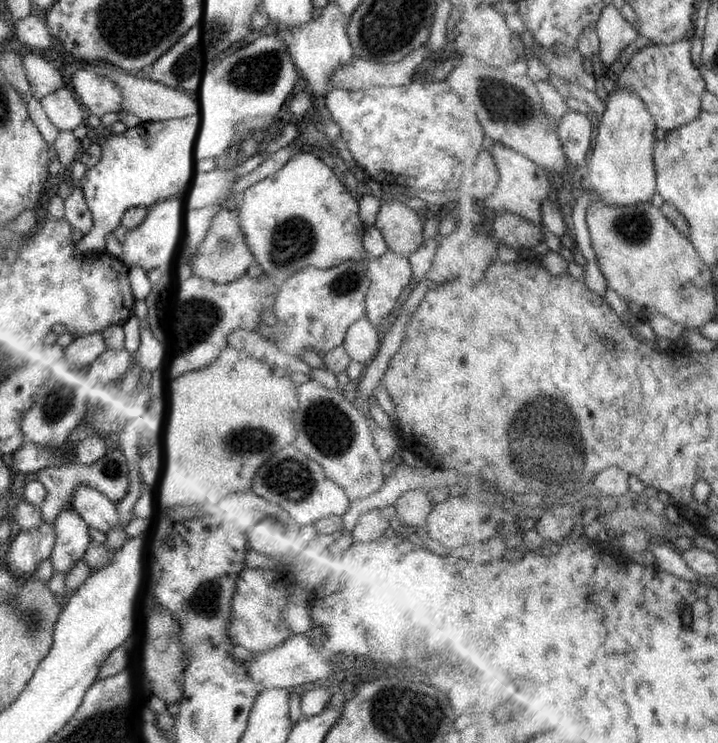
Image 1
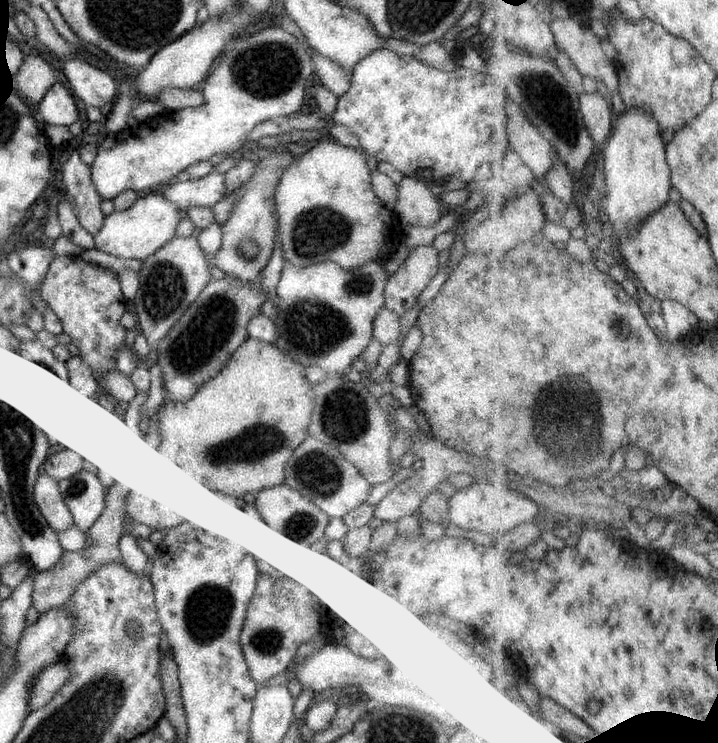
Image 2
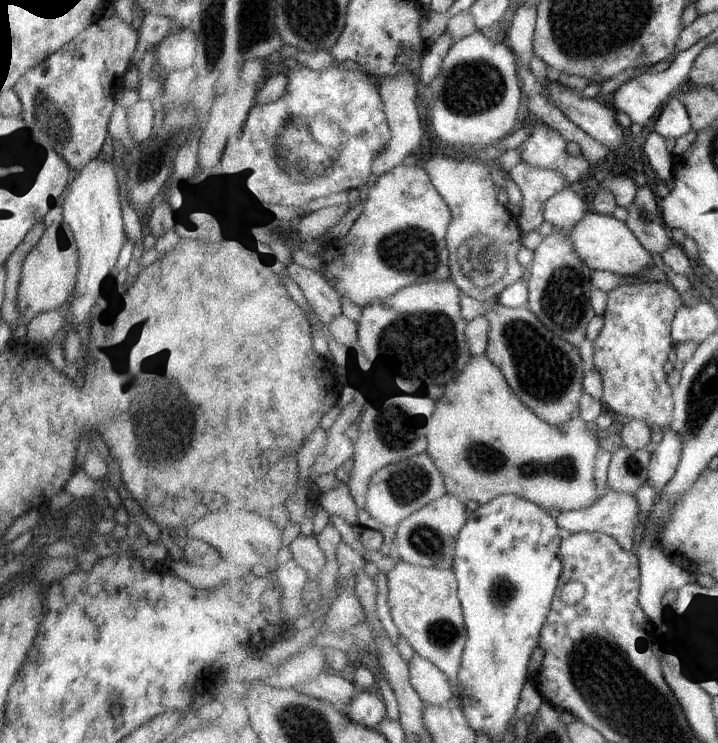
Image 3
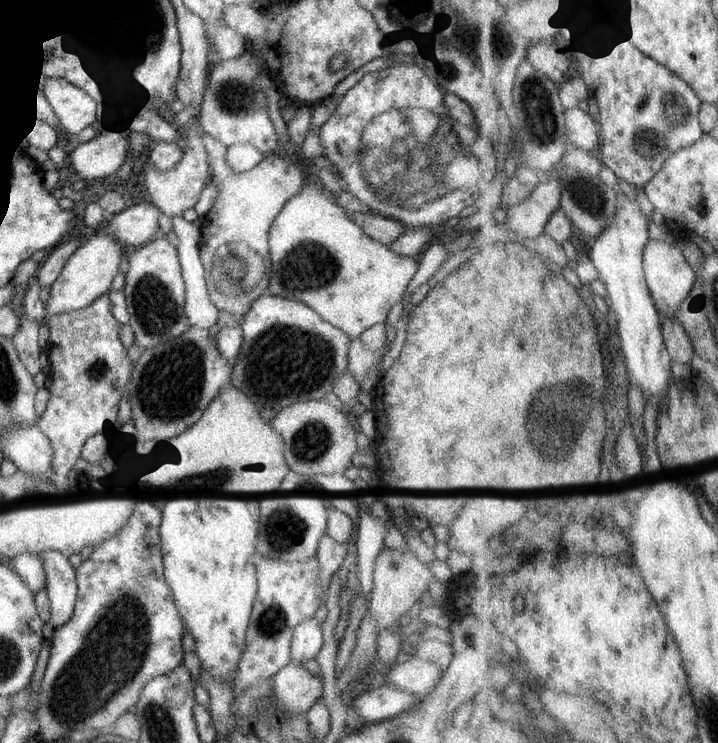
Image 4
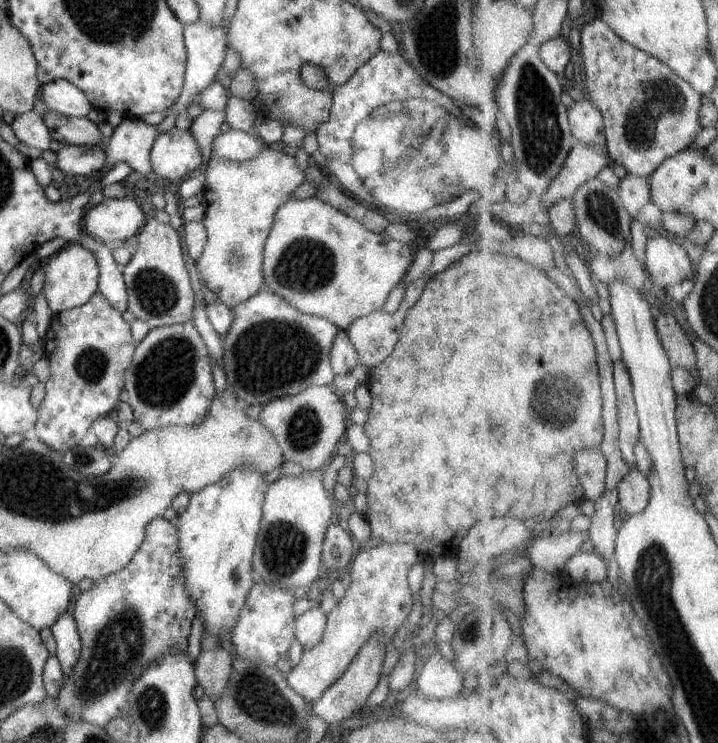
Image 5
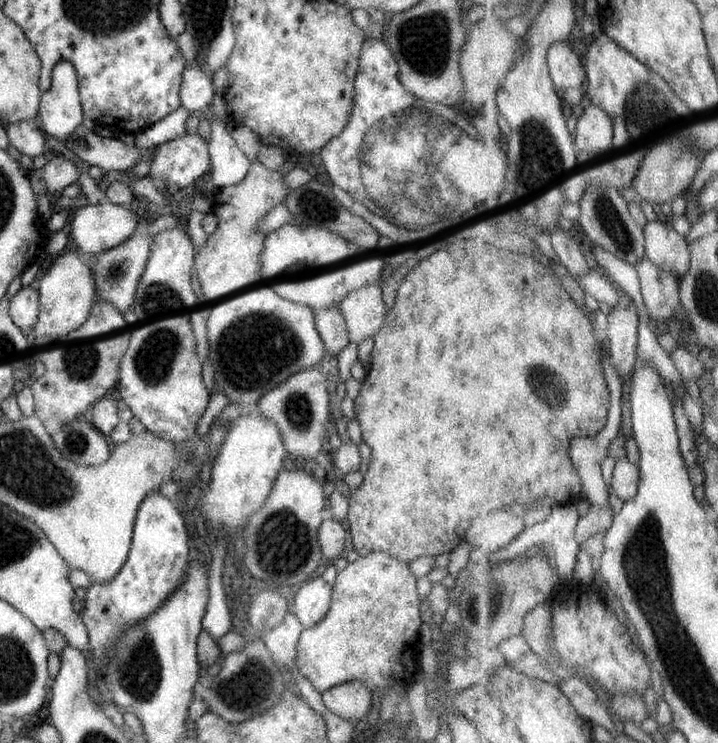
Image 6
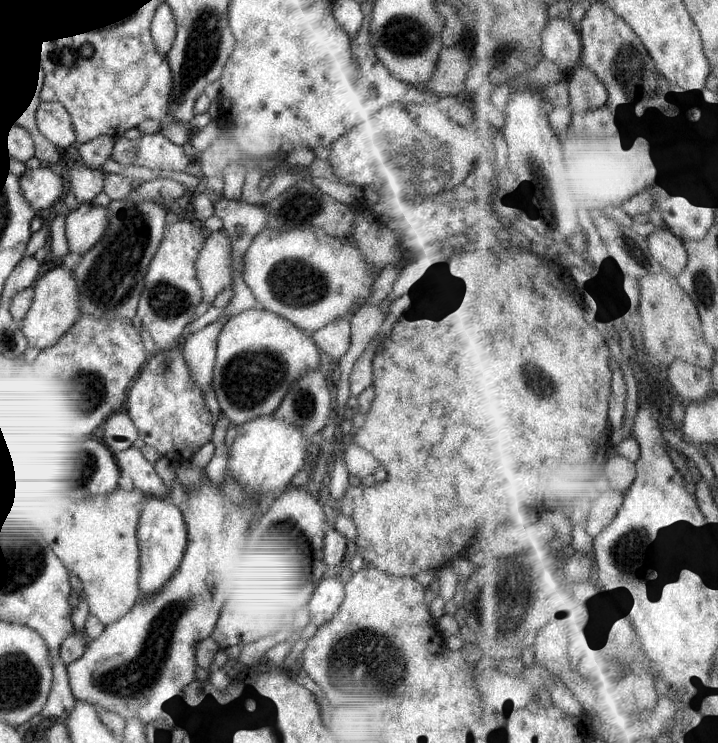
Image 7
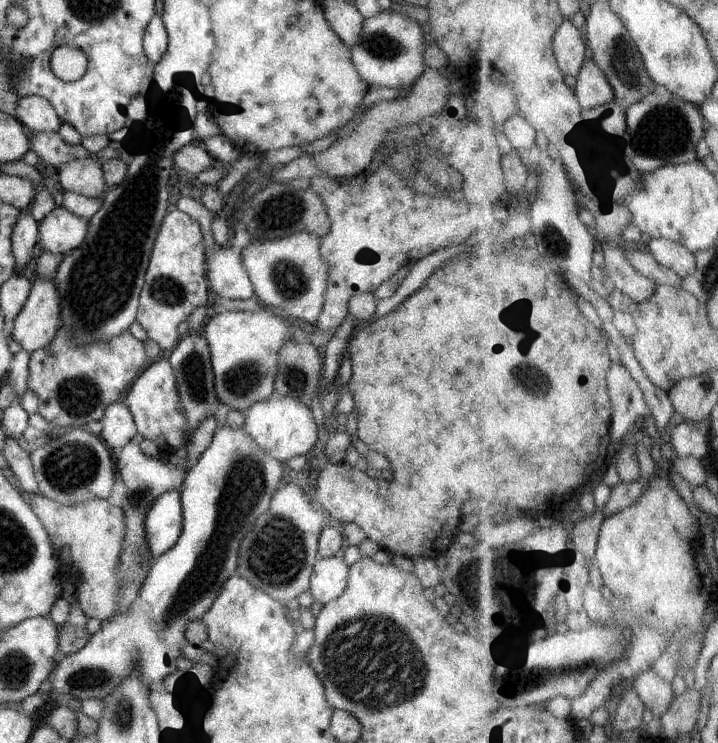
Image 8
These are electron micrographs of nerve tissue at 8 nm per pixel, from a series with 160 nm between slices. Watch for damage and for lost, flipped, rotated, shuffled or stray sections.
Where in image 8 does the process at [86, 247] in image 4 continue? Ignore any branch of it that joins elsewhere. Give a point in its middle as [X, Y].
[39, 319]

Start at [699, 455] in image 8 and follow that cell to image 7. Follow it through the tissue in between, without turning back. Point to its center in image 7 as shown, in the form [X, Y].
[704, 424]

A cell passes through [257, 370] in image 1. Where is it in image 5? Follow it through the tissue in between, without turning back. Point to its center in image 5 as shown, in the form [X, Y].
[26, 499]

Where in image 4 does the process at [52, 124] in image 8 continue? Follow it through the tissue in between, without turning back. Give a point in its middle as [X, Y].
[74, 111]

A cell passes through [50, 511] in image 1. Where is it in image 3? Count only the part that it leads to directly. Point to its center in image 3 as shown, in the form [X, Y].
[628, 471]

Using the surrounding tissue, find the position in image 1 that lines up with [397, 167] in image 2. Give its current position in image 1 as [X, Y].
[366, 180]

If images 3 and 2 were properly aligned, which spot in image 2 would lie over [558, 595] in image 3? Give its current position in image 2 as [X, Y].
[149, 610]

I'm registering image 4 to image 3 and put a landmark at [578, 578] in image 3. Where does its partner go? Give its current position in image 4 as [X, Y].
[138, 562]

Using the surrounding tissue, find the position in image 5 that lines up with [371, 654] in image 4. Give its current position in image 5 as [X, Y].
[372, 662]

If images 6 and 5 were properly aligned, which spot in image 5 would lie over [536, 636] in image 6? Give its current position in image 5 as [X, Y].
[538, 642]

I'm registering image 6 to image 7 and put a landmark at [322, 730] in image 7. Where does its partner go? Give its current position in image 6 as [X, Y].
[317, 718]

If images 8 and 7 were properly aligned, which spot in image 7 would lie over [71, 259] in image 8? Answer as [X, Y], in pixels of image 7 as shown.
[74, 266]

